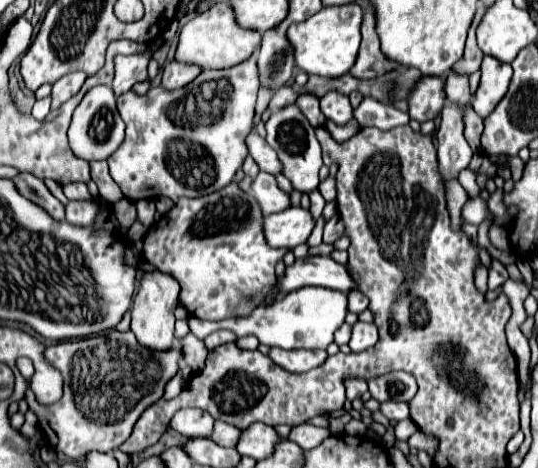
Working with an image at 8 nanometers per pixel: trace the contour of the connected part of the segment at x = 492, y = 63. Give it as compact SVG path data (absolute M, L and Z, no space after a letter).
M485 55L481 61L481 79L479 89L473 99L473 109L479 117L487 117L493 107L503 99L509 81L511 81L513 69L507 63L501 63L493 59L491 55Z

